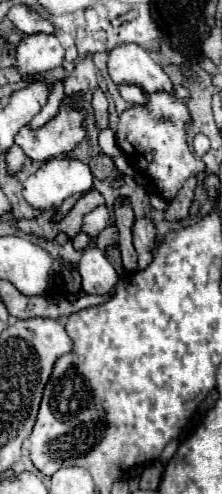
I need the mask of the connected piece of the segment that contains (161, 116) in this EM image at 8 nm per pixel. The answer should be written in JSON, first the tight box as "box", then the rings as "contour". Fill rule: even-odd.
{"box":[116,92,206,200],"contour":[[[168,92],[148,94],[148,100],[150,108],[134,108],[132,104],[120,114],[116,142],[124,156],[130,160],[130,164],[140,174],[150,176],[148,180],[154,184],[158,194],[166,200],[172,200],[190,176],[196,176],[206,168],[204,162],[192,154],[186,142],[184,124],[188,122],[188,108]],[[166,120],[170,120],[170,124],[166,124]]]}

